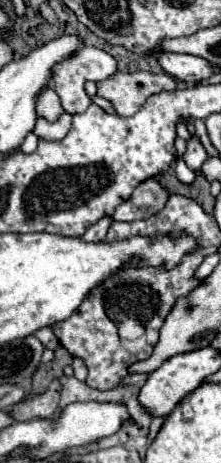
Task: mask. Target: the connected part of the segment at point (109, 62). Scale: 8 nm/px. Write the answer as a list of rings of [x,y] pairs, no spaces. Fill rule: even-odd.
[[[85,47],[73,61],[65,61],[65,65],[57,65],[57,73],[53,73],[53,87],[61,97],[61,105],[65,113],[77,115],[89,107],[89,97],[83,89],[85,81],[103,81],[117,71],[117,61],[97,49]]]

